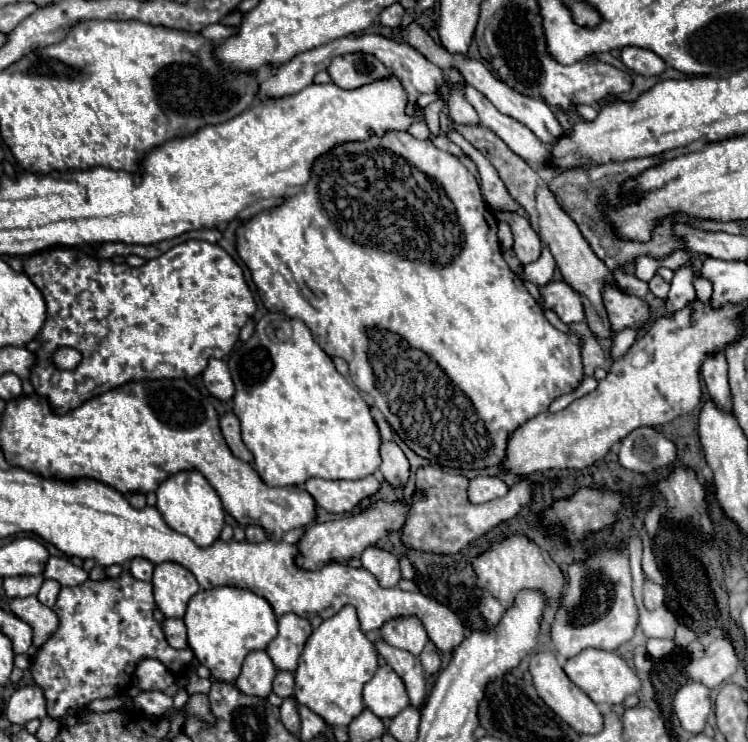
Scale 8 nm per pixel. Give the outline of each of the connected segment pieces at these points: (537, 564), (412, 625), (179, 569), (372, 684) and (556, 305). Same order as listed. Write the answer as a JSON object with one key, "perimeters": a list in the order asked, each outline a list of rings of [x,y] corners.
{"perimeters":[[[[510,535],[490,545],[490,549],[472,559],[472,569],[478,577],[478,585],[504,605],[512,605],[516,593],[522,589],[538,589],[550,603],[558,603],[564,589],[564,575],[560,567],[526,535]]],[[[414,615],[394,617],[392,621],[386,621],[380,627],[378,635],[386,643],[390,643],[392,647],[406,649],[412,655],[418,655],[424,649],[426,641],[428,641],[428,635],[426,635],[426,629],[424,629],[422,621]]],[[[160,563],[154,569],[154,597],[166,617],[184,617],[188,601],[198,593],[196,577],[178,563]]],[[[382,665],[364,685],[364,703],[376,717],[392,719],[410,705],[410,699],[396,671],[390,665]]],[[[550,281],[548,288],[538,287],[542,297],[542,309],[554,311],[562,323],[580,323],[584,321],[584,307],[578,293],[564,281]]]]}

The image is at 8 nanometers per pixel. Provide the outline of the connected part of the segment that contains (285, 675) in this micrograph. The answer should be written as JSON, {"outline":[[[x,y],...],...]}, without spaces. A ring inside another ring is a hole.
{"outline":[[[278,671],[274,679],[274,693],[282,699],[290,697],[294,693],[294,675],[288,671]]]}

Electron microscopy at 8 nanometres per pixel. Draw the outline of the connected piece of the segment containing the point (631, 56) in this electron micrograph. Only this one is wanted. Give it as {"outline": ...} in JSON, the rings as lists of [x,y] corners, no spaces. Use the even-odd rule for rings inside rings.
{"outline":[[[624,47],[620,59],[630,71],[644,77],[656,77],[666,69],[666,63],[656,53],[642,47]]]}

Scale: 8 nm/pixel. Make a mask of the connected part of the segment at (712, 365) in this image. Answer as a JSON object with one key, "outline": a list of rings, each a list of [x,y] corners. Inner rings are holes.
{"outline":[[[722,351],[710,353],[704,359],[700,373],[706,381],[710,397],[718,403],[718,407],[730,411],[730,385],[728,385],[728,367],[724,353]]]}

